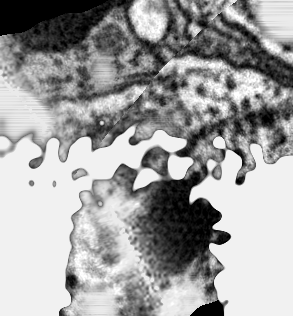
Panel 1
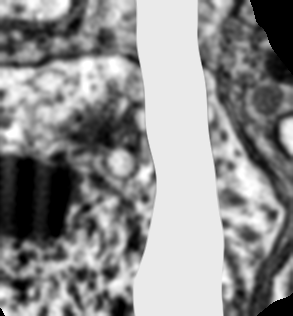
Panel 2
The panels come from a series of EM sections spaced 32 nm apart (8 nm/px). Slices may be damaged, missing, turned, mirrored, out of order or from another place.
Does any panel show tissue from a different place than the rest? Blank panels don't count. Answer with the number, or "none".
none

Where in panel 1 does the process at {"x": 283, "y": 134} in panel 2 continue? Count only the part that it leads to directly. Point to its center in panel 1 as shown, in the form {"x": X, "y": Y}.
{"x": 149, "y": 17}

